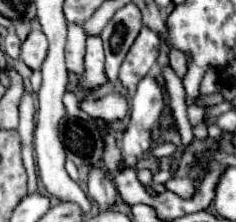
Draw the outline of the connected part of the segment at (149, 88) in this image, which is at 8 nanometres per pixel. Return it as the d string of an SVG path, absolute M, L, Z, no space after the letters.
M146 75L138 83L138 91L132 99L132 115L122 139L116 143L122 151L120 169L134 169L142 155L152 147L152 131L162 117L164 89L156 77Z

